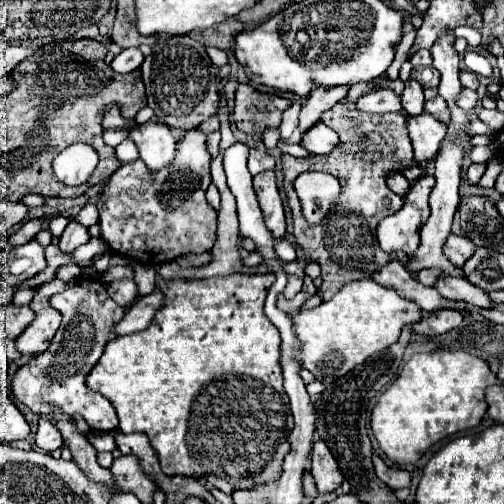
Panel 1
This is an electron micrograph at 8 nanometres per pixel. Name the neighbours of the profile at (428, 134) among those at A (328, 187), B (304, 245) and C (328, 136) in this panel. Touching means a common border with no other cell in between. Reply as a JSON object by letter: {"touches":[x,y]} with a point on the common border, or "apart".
{"A":"apart","B":{"touches":[410,140]},"C":"apart"}

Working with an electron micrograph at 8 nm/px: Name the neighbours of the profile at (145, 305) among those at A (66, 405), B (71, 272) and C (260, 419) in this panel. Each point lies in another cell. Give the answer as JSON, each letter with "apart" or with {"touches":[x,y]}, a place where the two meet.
{"A":{"touches":[118,322]},"B":"apart","C":{"touches":[151,320]}}

